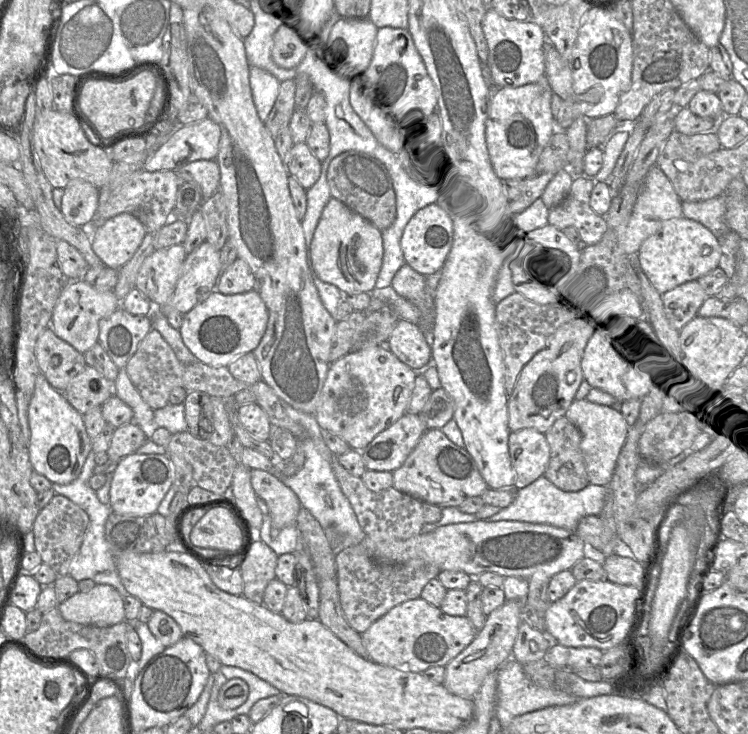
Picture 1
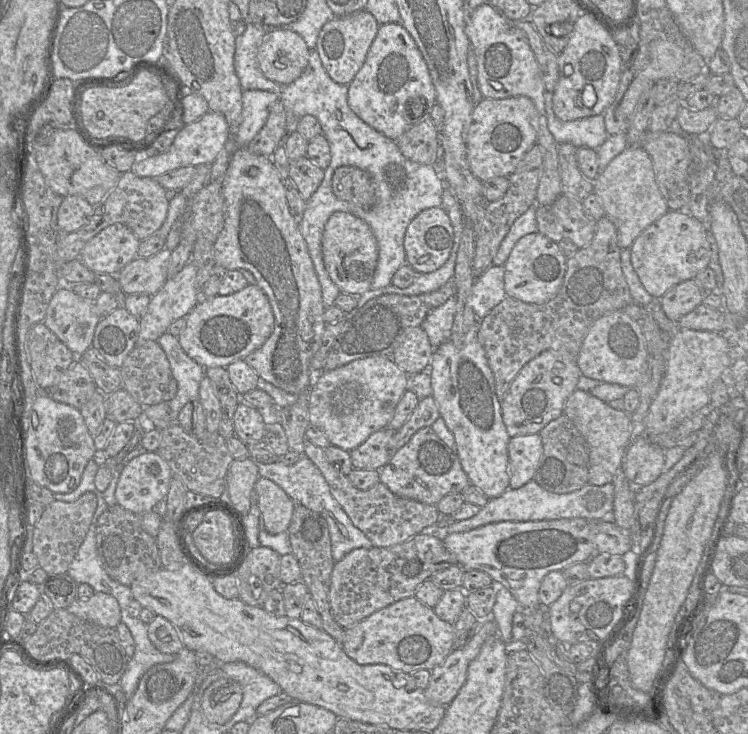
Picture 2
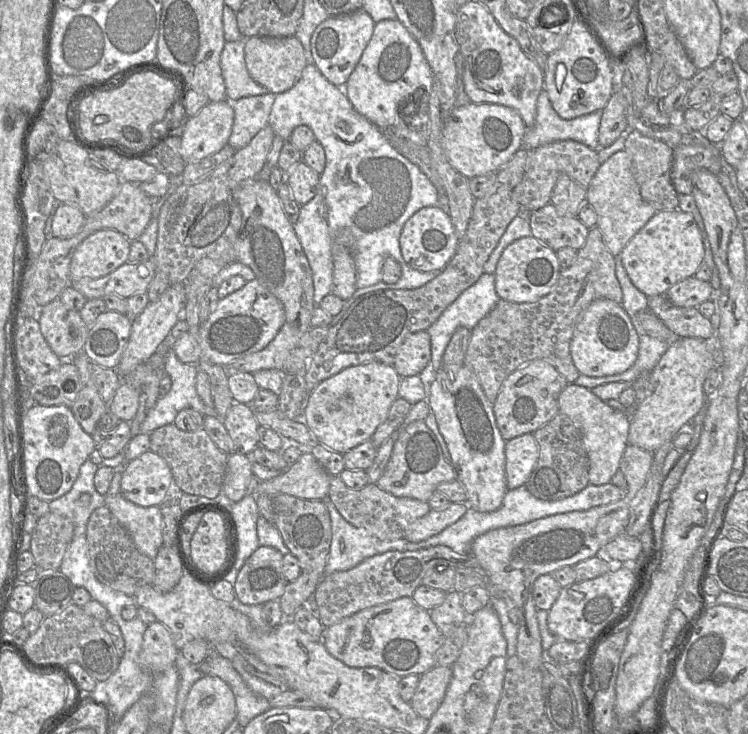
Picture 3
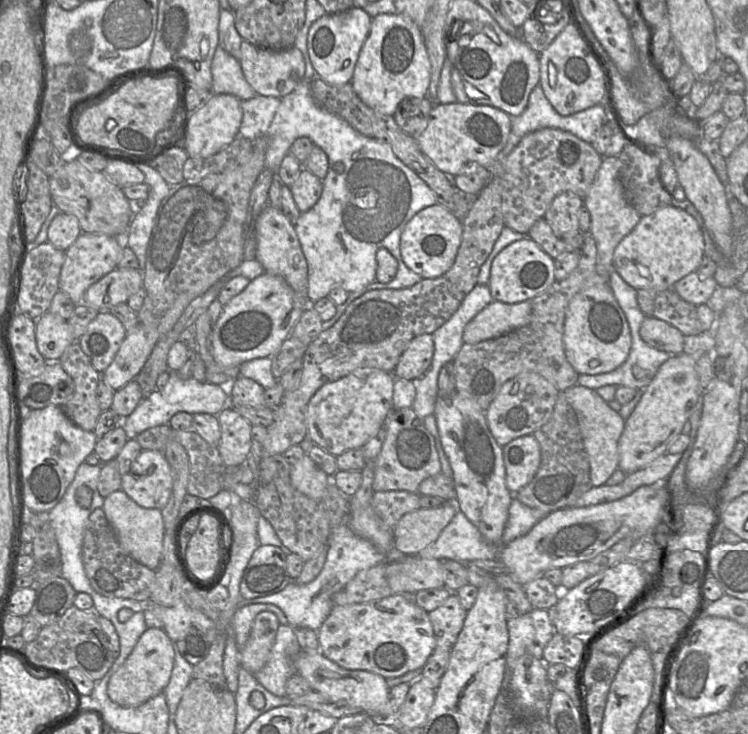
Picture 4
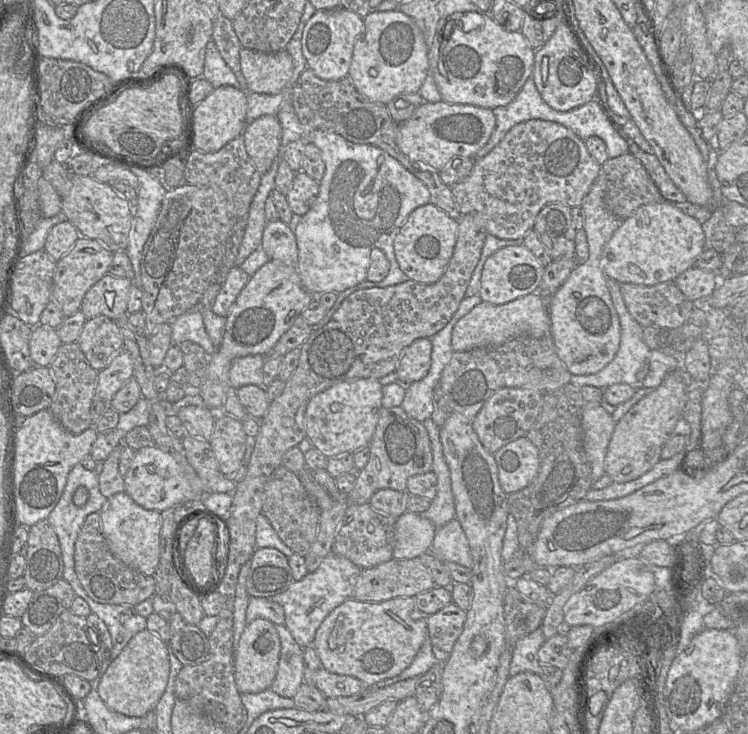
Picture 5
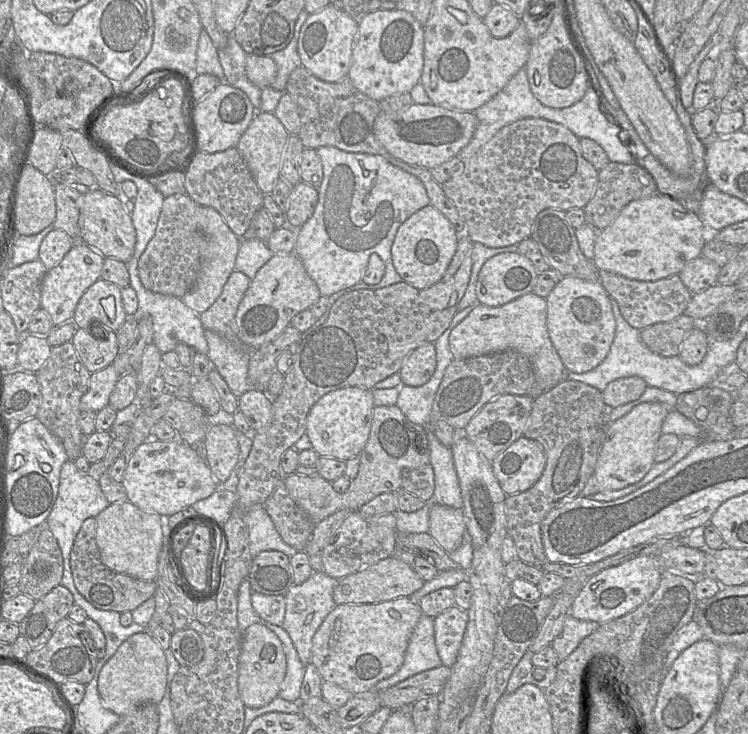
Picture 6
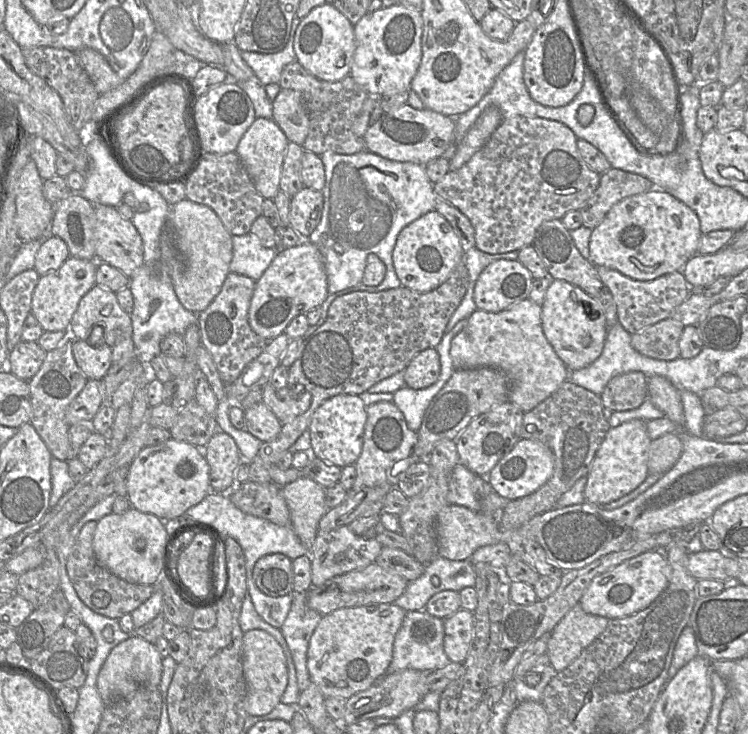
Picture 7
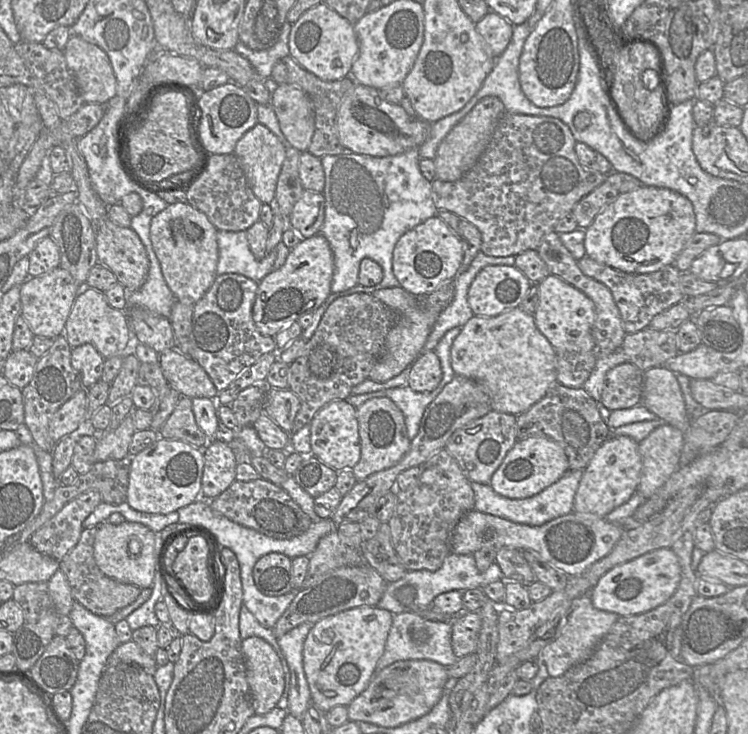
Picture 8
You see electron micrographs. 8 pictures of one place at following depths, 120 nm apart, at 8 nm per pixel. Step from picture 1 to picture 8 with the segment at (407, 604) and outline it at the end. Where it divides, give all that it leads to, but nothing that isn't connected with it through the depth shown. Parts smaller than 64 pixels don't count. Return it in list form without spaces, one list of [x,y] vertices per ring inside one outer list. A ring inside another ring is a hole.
[[[359,606],[320,619],[313,624],[303,647],[303,668],[311,692],[311,701],[324,712],[337,705],[348,706],[372,679],[377,662],[384,653],[393,614],[376,606]]]

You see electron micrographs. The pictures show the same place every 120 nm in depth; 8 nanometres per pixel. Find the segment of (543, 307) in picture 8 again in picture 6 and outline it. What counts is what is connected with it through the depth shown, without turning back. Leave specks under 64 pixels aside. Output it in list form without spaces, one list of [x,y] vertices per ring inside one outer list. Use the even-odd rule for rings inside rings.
[[[565,276],[545,299],[548,334],[567,371],[584,373],[597,367],[607,356],[616,331],[611,298],[600,281]]]

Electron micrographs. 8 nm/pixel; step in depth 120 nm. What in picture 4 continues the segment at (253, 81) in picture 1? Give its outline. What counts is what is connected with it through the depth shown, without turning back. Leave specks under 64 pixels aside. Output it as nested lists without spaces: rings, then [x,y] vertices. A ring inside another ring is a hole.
[[[263,95],[241,101],[243,118],[238,136],[250,141],[265,137],[280,101],[281,98]]]

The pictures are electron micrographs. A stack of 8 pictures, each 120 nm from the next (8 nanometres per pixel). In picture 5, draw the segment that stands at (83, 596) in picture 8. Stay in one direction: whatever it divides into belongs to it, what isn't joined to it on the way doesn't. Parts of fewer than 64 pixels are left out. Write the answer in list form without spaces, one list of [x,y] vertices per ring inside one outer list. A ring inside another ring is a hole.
[[[99,512],[89,514],[82,525],[75,543],[74,563],[82,587],[98,603],[135,606],[155,594],[154,576],[142,574],[112,555],[102,533]]]

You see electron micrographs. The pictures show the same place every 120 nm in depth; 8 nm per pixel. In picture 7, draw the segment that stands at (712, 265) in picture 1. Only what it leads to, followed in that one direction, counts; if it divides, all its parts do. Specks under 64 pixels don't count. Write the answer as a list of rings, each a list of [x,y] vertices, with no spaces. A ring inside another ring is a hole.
[[[653,187],[612,206],[603,221],[592,230],[590,262],[635,280],[651,281],[674,271],[683,271],[685,263],[697,254],[701,236],[696,213],[667,191]]]

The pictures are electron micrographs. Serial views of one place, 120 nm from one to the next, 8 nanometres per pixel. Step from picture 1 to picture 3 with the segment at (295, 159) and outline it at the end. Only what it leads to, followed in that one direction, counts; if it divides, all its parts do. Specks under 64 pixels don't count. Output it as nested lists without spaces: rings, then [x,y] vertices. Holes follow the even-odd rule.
[[[302,160],[286,172],[286,181],[294,199],[302,206],[317,194],[320,174]]]

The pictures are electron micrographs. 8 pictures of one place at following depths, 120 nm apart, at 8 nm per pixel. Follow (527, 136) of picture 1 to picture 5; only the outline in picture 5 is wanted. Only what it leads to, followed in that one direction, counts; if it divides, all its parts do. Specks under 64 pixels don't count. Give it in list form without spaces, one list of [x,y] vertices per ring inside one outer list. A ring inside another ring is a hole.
[[[424,102],[412,116],[398,125],[397,145],[411,160],[441,171],[453,159],[473,157],[490,139],[496,127],[492,109],[470,104]]]

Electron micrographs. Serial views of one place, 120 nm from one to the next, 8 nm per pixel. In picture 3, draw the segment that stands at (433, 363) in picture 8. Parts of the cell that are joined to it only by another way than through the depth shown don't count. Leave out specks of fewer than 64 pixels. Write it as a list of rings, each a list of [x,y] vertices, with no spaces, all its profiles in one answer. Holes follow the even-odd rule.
[[[427,331],[410,334],[399,347],[393,367],[401,378],[419,375],[431,359],[430,336]]]

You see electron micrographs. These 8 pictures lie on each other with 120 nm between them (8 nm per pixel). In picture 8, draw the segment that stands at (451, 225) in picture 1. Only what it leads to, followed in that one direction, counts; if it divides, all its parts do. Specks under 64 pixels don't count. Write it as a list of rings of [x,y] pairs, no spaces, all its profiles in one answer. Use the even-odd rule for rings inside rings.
[[[434,216],[401,236],[392,256],[392,269],[400,287],[414,296],[425,296],[461,272],[463,245],[448,225]]]

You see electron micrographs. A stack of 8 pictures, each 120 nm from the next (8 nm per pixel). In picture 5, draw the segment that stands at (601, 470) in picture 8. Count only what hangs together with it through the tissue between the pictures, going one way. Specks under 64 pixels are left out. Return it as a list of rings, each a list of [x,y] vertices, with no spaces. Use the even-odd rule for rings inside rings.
[[[675,370],[616,422],[604,460],[605,473],[613,482],[625,483],[635,480],[661,460],[662,448],[674,434],[676,423],[682,418],[686,400],[687,374],[682,370]]]

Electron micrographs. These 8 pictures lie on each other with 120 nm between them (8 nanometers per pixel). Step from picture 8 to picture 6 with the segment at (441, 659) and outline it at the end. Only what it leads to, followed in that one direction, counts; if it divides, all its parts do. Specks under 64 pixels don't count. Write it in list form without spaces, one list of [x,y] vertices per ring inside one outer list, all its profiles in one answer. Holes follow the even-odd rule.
[[[422,614],[411,634],[400,668],[375,685],[375,691],[393,686],[410,676],[442,665],[434,639],[434,620]]]

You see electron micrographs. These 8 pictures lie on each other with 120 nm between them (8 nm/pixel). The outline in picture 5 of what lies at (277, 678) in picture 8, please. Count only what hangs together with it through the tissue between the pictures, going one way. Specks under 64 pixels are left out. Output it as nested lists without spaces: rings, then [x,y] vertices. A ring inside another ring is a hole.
[[[258,618],[247,624],[234,656],[234,675],[240,694],[257,694],[272,685],[279,666],[280,638],[275,625],[267,619]]]

